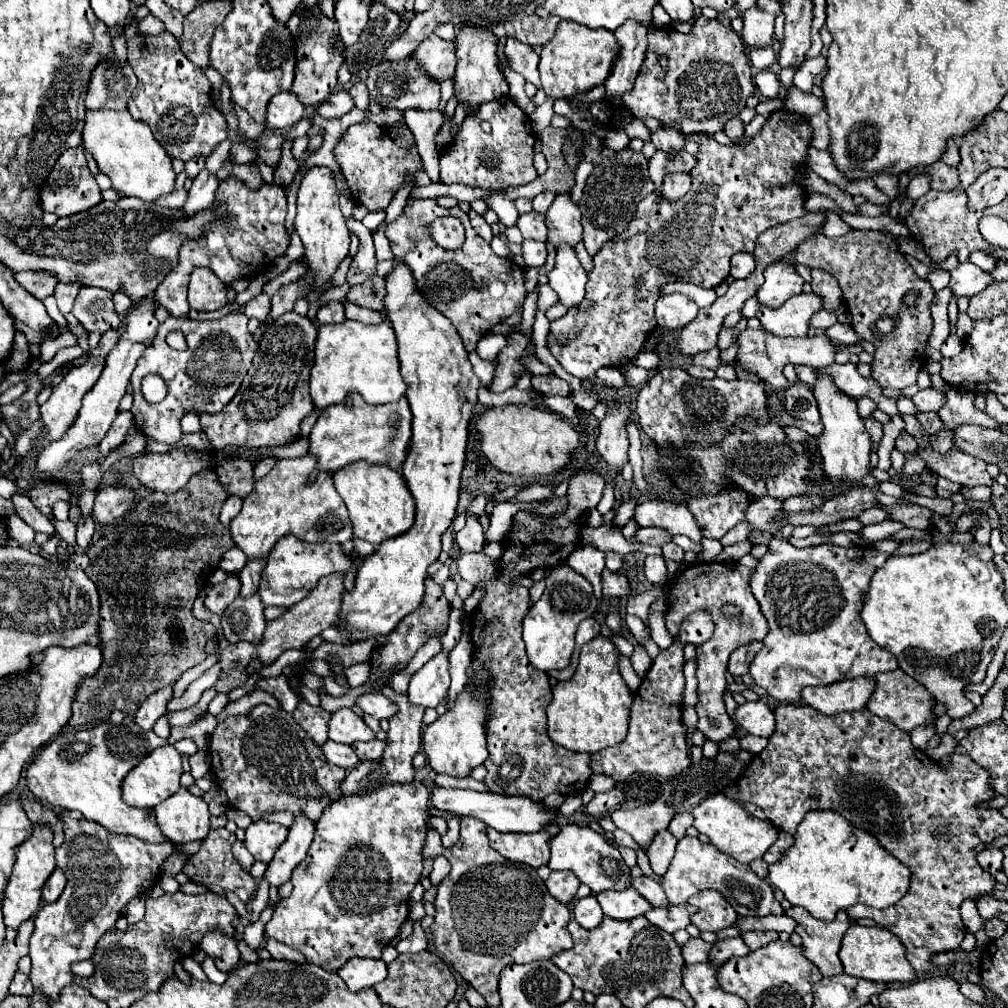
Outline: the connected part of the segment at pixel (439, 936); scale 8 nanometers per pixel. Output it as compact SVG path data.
M461 819L461 837L447 853L451 871L437 889L437 915L431 927L431 935L433 945L441 953L441 957L485 997L489 1007L499 1007L499 973L507 965L551 959L553 955L573 947L573 939L567 931L571 913L545 891L545 883L533 867L525 863L513 863L497 855L497 851L489 847L485 829L485 823L481 823L479 819Z

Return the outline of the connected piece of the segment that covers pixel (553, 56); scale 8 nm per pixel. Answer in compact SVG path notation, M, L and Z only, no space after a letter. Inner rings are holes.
M561 21L553 39L547 45L543 45L541 55L539 55L541 83L543 83L547 100L530 116L532 129L544 130L550 125L554 115L553 102L557 99L568 99L575 93L585 93L605 83L605 79L611 73L613 63L617 61L617 53L619 53L619 43L611 31L581 27L579 23L573 23L573 21Z

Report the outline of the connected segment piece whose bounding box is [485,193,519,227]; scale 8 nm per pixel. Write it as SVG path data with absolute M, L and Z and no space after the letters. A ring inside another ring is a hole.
M493 193L491 197L485 197L485 203L489 209L493 209L499 217L499 221L505 225L505 227L513 227L515 221L517 221L517 209L515 209L515 203L505 195L505 193Z

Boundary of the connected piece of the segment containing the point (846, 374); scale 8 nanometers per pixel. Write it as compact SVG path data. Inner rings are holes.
M845 363L845 365L829 365L825 367L825 373L833 377L833 381L837 383L837 387L847 393L849 397L871 397L881 411L885 411L887 415L897 415L897 405L895 405L895 399L887 399L881 395L881 387L879 383L873 379L873 377L863 377L859 375L857 367L853 363Z

